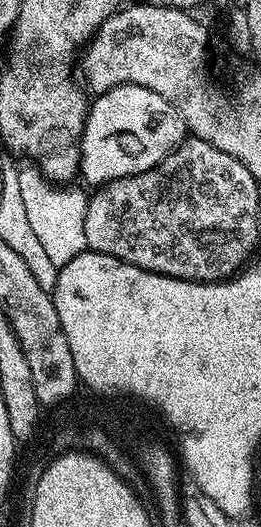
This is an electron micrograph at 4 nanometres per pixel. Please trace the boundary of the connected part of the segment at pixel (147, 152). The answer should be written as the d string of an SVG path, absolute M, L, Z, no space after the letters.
M117 86L106 94L97 95L89 103L86 111L86 127L82 133L82 165L81 177L97 188L110 182L113 178L127 178L140 172L148 172L159 166L172 151L184 140L182 118L147 86Z

